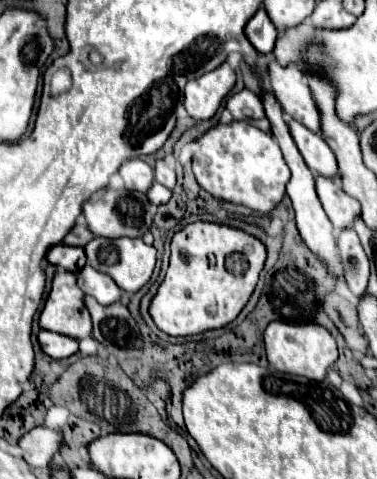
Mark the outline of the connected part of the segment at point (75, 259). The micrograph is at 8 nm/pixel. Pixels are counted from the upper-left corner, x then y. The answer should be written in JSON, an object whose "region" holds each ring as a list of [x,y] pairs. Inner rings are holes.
{"region":[[[67,245],[51,247],[51,251],[47,253],[47,259],[49,259],[49,263],[59,265],[59,267],[63,267],[67,271],[73,271],[73,273],[81,271],[87,263],[83,247],[67,247]]]}

